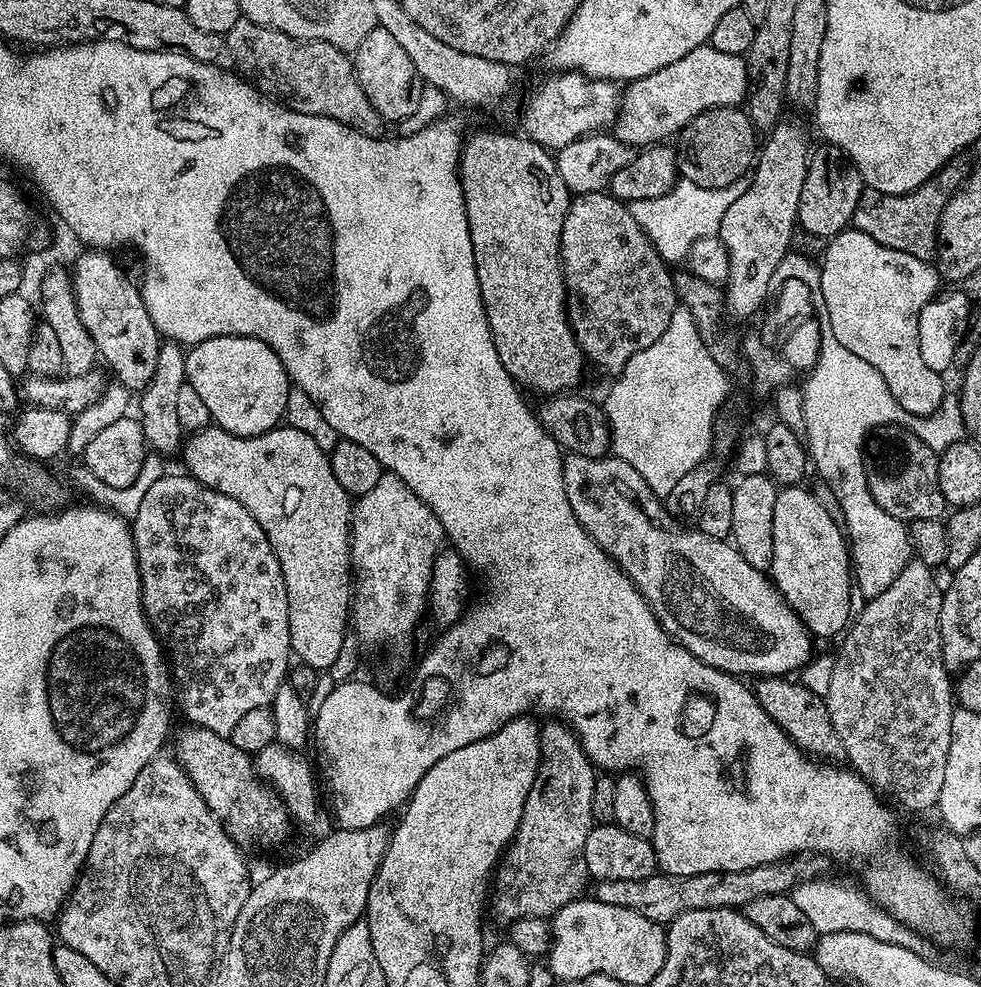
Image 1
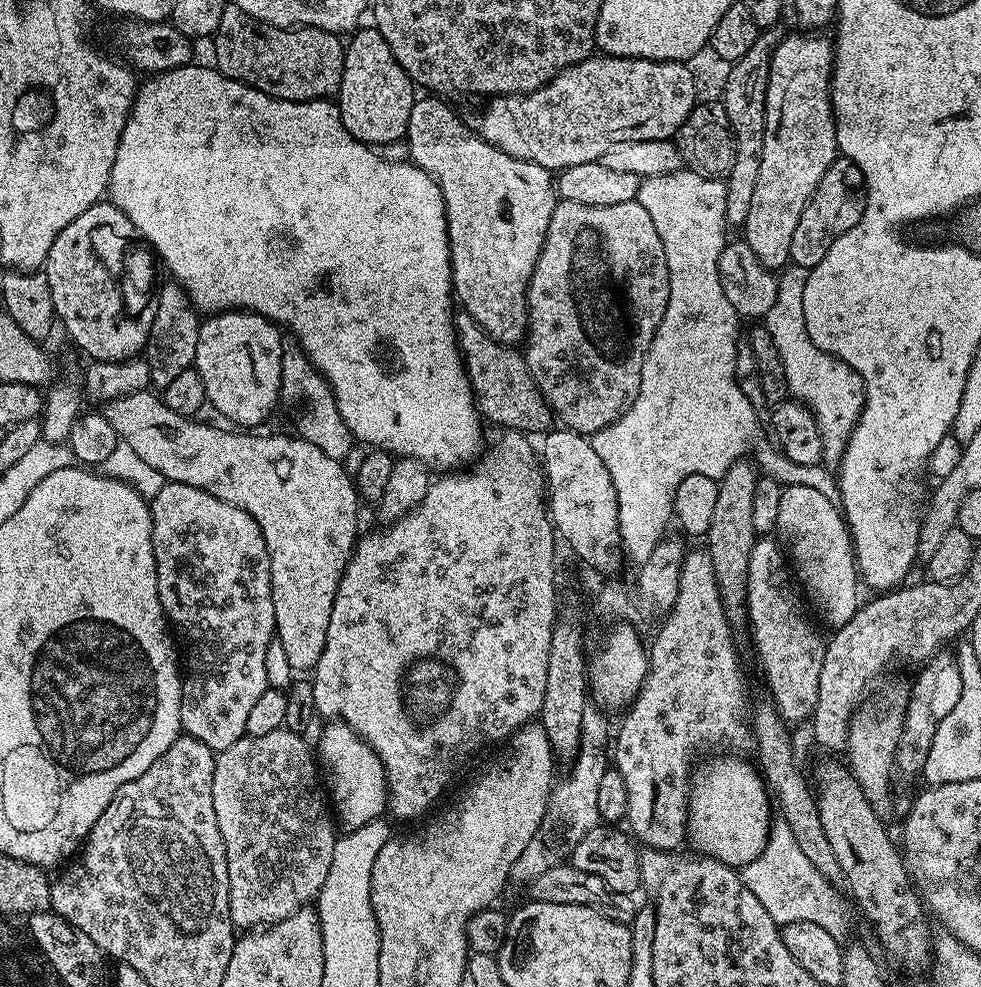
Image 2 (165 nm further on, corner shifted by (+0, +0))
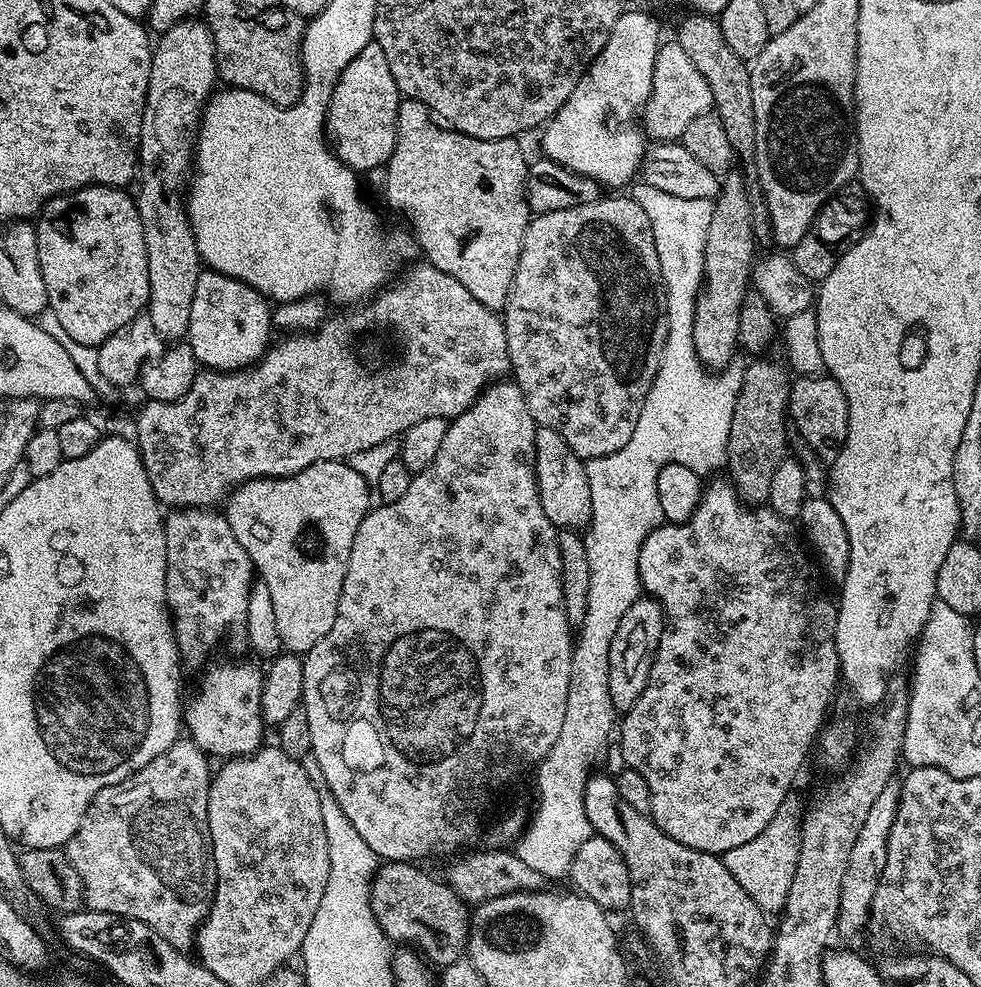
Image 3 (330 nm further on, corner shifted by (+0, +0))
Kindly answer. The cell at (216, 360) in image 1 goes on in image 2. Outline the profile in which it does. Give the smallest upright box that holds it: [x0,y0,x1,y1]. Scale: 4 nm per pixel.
[195,310,285,430]

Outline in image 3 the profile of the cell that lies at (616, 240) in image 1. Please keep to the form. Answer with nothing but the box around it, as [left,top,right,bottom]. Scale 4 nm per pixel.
[502,194,664,462]

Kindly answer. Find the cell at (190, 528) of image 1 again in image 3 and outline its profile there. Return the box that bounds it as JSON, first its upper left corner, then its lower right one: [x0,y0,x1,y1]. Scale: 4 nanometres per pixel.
[164,508,254,670]

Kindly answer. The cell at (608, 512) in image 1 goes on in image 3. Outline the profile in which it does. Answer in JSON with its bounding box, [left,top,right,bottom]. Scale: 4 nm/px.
[536,427,592,530]

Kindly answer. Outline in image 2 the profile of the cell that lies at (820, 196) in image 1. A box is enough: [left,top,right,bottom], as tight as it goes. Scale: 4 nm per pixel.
[789,158,867,268]

